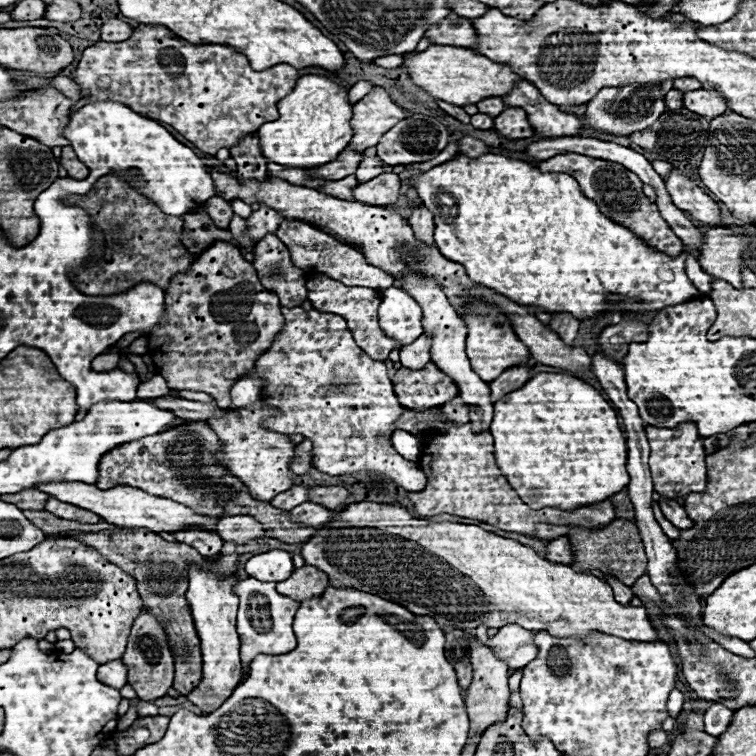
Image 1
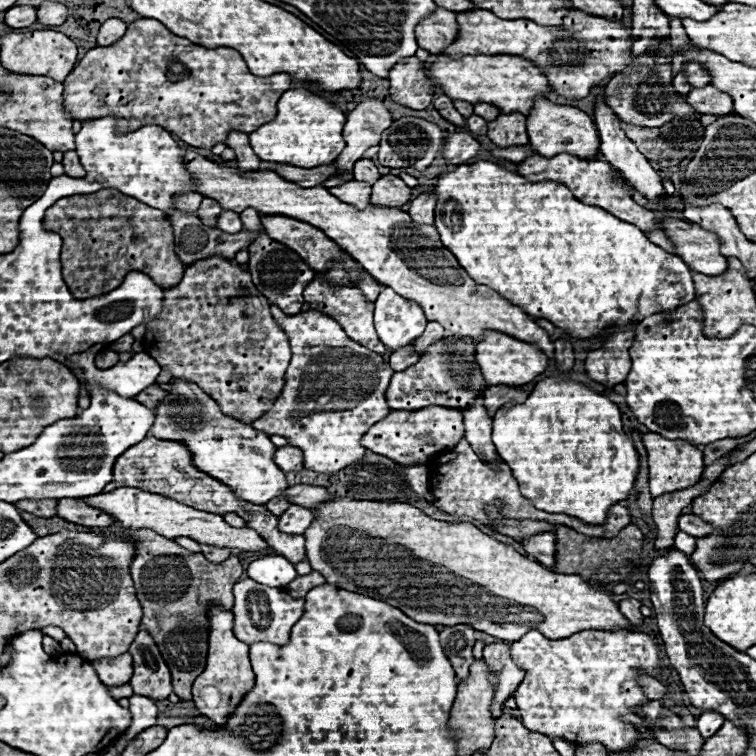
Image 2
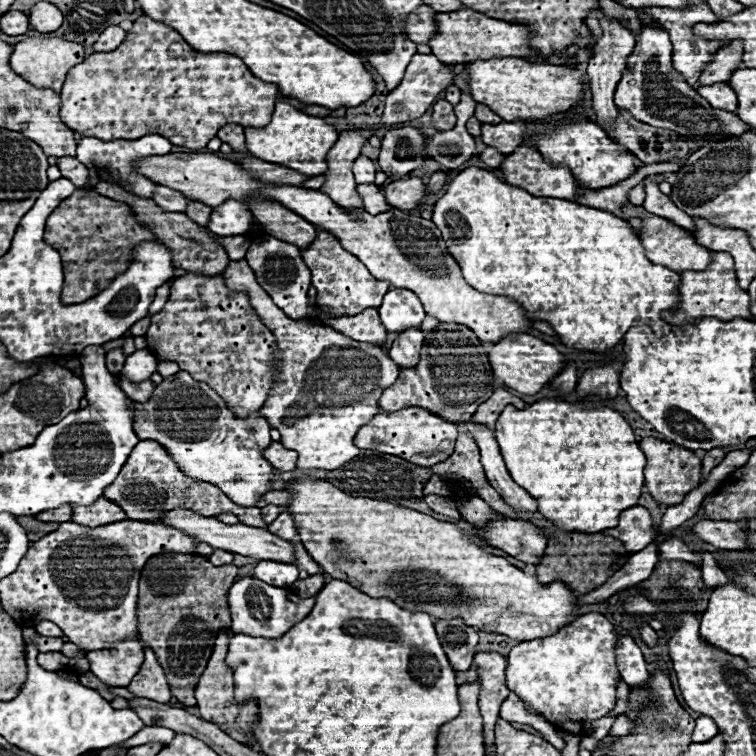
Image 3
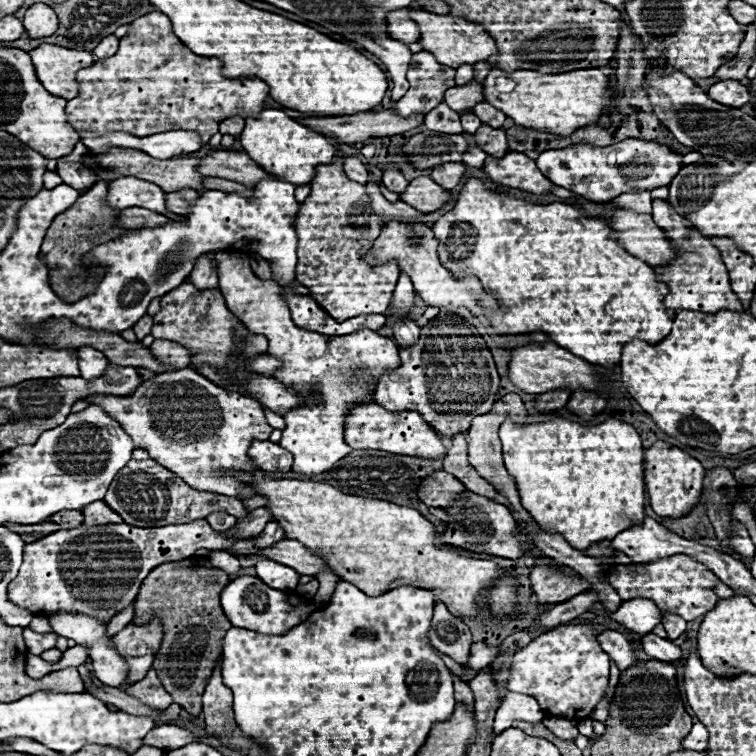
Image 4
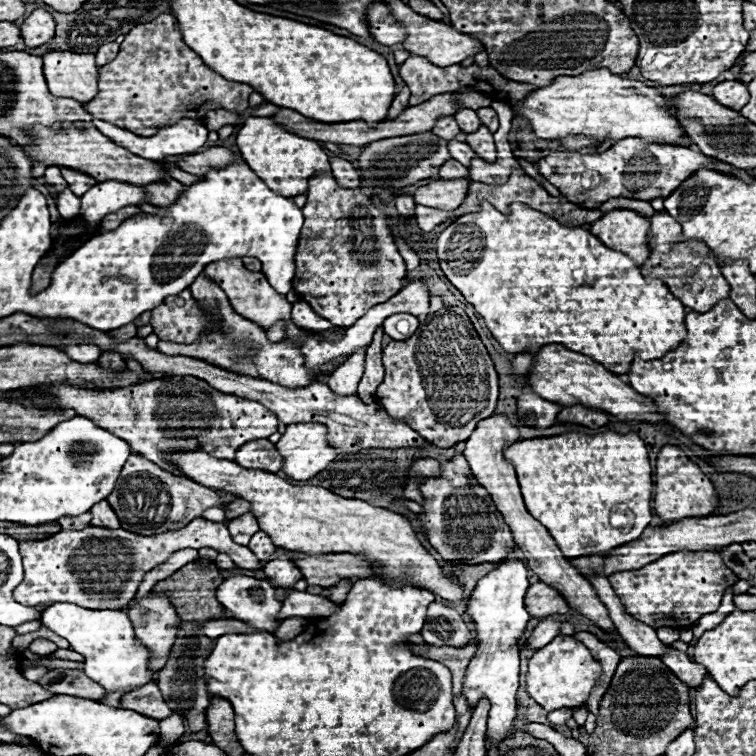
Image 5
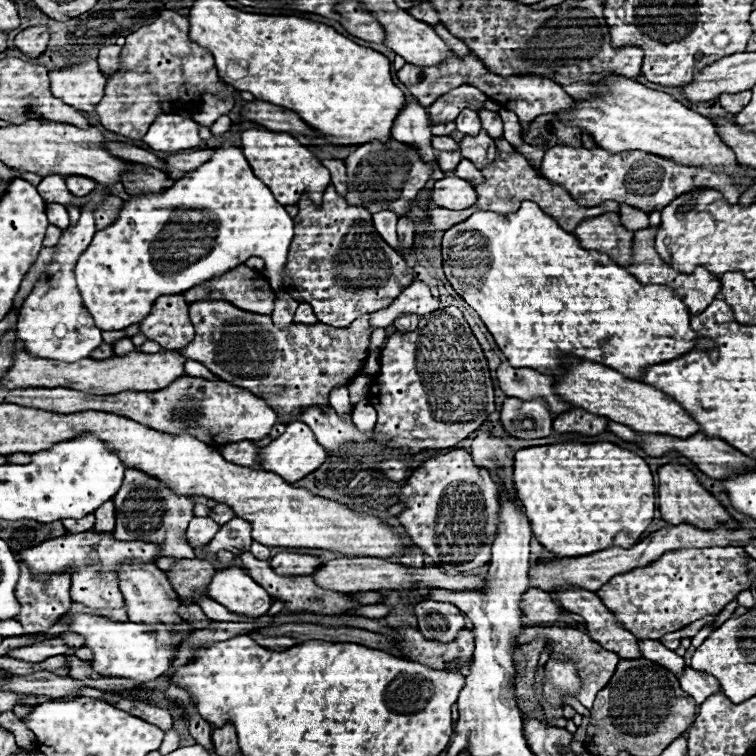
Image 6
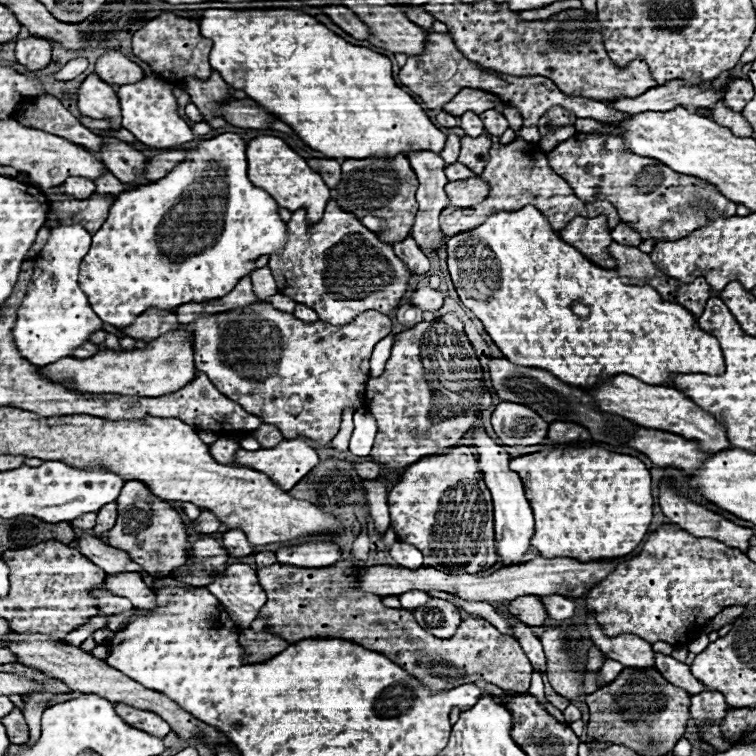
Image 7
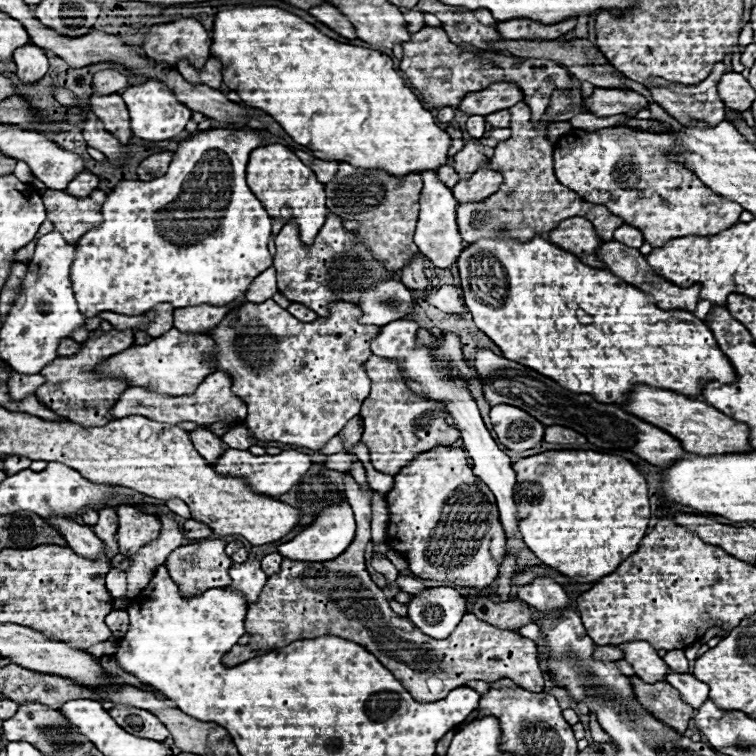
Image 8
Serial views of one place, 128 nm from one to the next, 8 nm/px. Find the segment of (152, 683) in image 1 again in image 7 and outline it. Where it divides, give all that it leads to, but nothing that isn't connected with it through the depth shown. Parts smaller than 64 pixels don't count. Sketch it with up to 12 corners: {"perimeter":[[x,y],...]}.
{"perimeter":[[116,704],[130,726],[164,738],[170,726],[154,712]]}

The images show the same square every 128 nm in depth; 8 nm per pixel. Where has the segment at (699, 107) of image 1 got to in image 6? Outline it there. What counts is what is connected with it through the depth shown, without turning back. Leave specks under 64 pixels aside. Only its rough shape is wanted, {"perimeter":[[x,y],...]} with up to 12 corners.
{"perimeter":[[750,90],[738,94],[722,94],[722,108],[730,114],[738,112],[750,102]]}

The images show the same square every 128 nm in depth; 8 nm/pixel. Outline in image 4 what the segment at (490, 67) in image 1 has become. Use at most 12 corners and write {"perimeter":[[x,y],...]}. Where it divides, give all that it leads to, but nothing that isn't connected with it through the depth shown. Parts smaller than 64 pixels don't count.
{"perimeter":[[490,68],[484,102],[524,128],[572,134],[616,108],[600,68]]}

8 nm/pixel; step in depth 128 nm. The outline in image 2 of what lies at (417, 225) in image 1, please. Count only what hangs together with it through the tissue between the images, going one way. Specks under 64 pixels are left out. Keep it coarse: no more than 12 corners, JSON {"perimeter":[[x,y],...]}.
{"perimeter":[[430,190],[410,202],[408,214],[418,224],[434,224]]}

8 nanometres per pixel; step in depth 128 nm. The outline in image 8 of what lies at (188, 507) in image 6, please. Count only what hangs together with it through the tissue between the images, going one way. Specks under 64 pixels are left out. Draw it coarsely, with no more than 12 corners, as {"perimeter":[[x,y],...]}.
{"perimeter":[[118,504],[120,552],[132,558],[160,536],[162,522],[136,504]]}

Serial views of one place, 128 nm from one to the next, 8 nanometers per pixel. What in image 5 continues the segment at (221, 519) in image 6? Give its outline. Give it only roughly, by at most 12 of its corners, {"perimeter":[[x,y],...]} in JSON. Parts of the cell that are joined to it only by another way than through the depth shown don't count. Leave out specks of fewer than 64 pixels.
{"perimeter":[[238,498],[226,510],[228,520],[250,510],[248,500]]}

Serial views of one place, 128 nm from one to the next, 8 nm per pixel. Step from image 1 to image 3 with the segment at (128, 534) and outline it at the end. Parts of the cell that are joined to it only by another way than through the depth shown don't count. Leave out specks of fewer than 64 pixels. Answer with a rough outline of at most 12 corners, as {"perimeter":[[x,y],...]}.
{"perimeter":[[164,552],[142,568],[140,638],[172,696],[230,628],[238,566]]}

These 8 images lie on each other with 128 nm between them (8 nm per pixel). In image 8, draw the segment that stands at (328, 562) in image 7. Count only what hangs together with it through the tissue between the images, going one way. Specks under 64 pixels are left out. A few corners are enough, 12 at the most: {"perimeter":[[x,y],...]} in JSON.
{"perimeter":[[348,500],[326,508],[294,540],[288,560],[326,562],[350,546],[356,530]]}

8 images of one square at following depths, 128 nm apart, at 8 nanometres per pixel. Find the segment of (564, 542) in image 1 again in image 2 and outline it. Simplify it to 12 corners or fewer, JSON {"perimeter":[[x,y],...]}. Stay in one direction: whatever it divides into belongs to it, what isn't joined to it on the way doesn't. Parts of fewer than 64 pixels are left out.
{"perimeter":[[532,536],[524,550],[544,566],[554,564],[556,536]]}

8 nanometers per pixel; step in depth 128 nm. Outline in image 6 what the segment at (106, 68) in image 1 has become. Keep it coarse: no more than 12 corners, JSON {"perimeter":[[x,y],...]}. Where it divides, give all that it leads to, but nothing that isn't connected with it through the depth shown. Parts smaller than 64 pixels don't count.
{"perimeter":[[164,10],[126,36],[96,106],[140,140],[162,102],[196,112],[202,92],[238,96],[188,18]]}

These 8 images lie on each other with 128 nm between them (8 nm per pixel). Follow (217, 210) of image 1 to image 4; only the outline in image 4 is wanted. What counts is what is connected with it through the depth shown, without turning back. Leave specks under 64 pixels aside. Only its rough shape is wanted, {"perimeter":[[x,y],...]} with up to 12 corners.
{"perimeter":[[196,190],[166,196],[168,210],[180,216],[198,200]]}

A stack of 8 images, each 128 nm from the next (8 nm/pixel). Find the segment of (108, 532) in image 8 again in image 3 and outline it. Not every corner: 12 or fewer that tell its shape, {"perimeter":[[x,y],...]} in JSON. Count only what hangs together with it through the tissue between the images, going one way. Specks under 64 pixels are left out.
{"perimeter":[[106,498],[72,504],[74,522],[90,528],[126,520]]}

